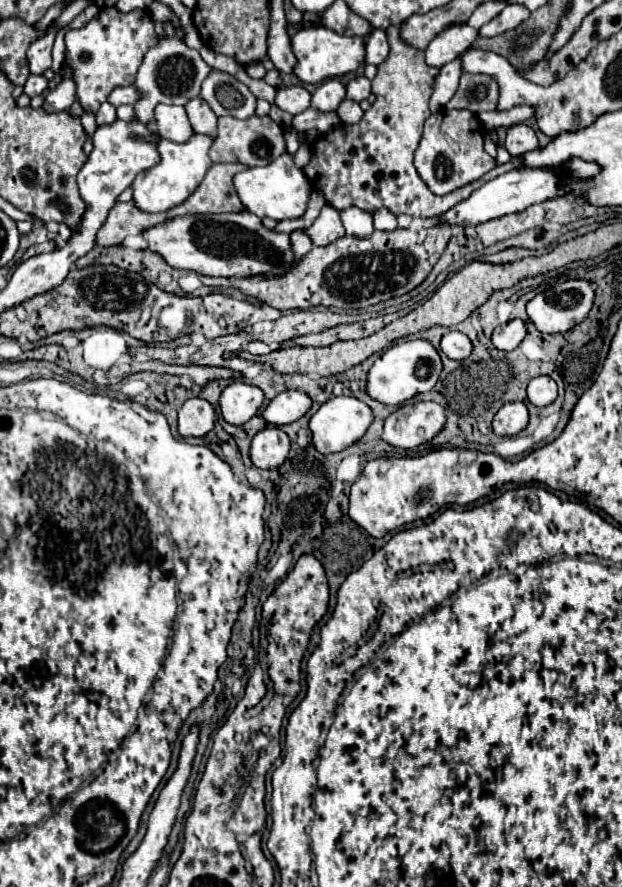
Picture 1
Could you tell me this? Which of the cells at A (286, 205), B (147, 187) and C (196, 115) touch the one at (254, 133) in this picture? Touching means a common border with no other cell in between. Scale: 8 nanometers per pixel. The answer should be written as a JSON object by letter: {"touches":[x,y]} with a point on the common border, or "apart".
{"A":{"touches":[266,164]},"B":{"touches":[208,152]},"C":{"touches":[216,128]}}

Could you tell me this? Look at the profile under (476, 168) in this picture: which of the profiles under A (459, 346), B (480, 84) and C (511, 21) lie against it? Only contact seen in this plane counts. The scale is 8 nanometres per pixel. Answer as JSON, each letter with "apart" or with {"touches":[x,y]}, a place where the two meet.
{"A":"apart","B":{"touches":[460,109]},"C":"apart"}

